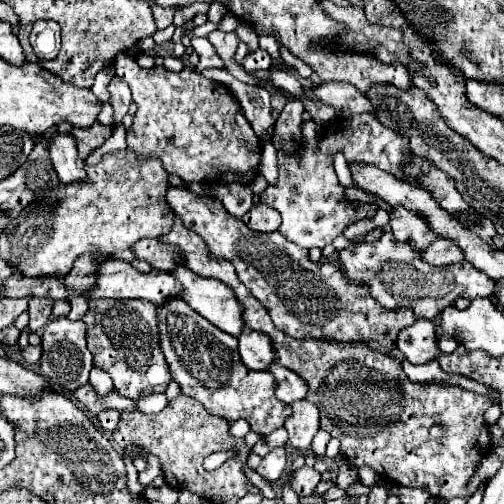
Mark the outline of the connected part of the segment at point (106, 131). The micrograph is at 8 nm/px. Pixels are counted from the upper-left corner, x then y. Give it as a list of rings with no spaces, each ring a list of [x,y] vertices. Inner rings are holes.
[[[96,122],[92,128],[74,128],[72,136],[76,136],[78,140],[80,158],[86,160],[96,148],[100,148],[112,136],[112,126],[104,126]]]

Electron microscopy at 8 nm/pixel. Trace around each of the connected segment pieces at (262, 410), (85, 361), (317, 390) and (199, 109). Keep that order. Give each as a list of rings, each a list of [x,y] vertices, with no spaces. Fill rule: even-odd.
[[[170,300],[164,308],[158,308],[158,322],[162,352],[182,394],[200,400],[208,412],[230,422],[246,418],[260,436],[268,436],[284,426],[286,418],[292,414],[292,406],[276,398],[276,380],[270,372],[252,372],[244,368],[234,336],[212,328],[212,324],[192,312],[184,300]]]
[[[68,318],[50,320],[42,332],[40,374],[52,380],[52,384],[56,384],[56,388],[60,388],[60,392],[70,398],[72,392],[80,388],[80,384],[88,382],[90,368],[92,368],[92,354],[86,348],[86,326],[82,324],[82,320],[78,322],[72,322]]]
[[[174,218],[172,232],[162,236],[160,240],[166,244],[178,246],[184,266],[192,268],[192,272],[196,272],[198,276],[204,276],[204,278],[216,278],[216,280],[228,284],[236,292],[240,304],[244,306],[246,326],[250,326],[252,330],[268,332],[272,336],[272,342],[276,344],[276,362],[298,372],[308,382],[308,388],[310,388],[308,400],[320,410],[320,428],[340,440],[342,454],[346,454],[350,464],[370,466],[384,478],[388,478],[400,486],[424,488],[434,498],[444,498],[444,500],[470,498],[466,484],[468,484],[470,476],[476,472],[476,466],[472,466],[472,458],[476,456],[474,452],[478,448],[480,456],[484,456],[490,452],[490,446],[492,446],[488,424],[484,422],[484,412],[492,406],[486,396],[474,394],[460,386],[442,384],[442,382],[428,382],[428,384],[410,382],[398,360],[384,356],[376,350],[370,350],[366,344],[324,344],[322,340],[318,340],[318,342],[316,340],[296,340],[296,338],[280,332],[274,326],[272,318],[268,316],[268,310],[238,280],[234,266],[228,260],[210,258],[210,250],[206,246],[206,242],[200,236],[196,236],[194,232],[186,230],[184,224],[180,224],[180,218]],[[434,424],[442,426],[442,430],[444,430],[442,438],[432,438],[428,434],[430,426],[434,426]]]
[[[120,56],[116,60],[116,76],[120,76],[132,90],[132,98],[138,104],[134,114],[134,122],[126,134],[128,148],[134,150],[138,156],[156,156],[162,160],[164,168],[170,174],[182,178],[182,182],[202,182],[202,184],[252,184],[258,174],[258,164],[262,158],[262,144],[254,134],[252,126],[244,118],[238,100],[232,92],[214,80],[200,76],[198,72],[184,68],[182,72],[170,72],[164,66],[154,68],[140,68],[134,58]]]

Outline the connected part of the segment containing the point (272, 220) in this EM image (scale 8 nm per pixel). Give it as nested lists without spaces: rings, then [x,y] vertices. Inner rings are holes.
[[[254,204],[248,214],[244,214],[242,222],[256,232],[274,232],[280,226],[280,214],[266,204]]]

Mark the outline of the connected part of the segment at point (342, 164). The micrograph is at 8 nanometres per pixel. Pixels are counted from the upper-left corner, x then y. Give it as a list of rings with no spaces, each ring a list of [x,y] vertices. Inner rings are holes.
[[[337,152],[334,157],[334,169],[342,186],[345,188],[355,187],[351,172],[342,152]]]

